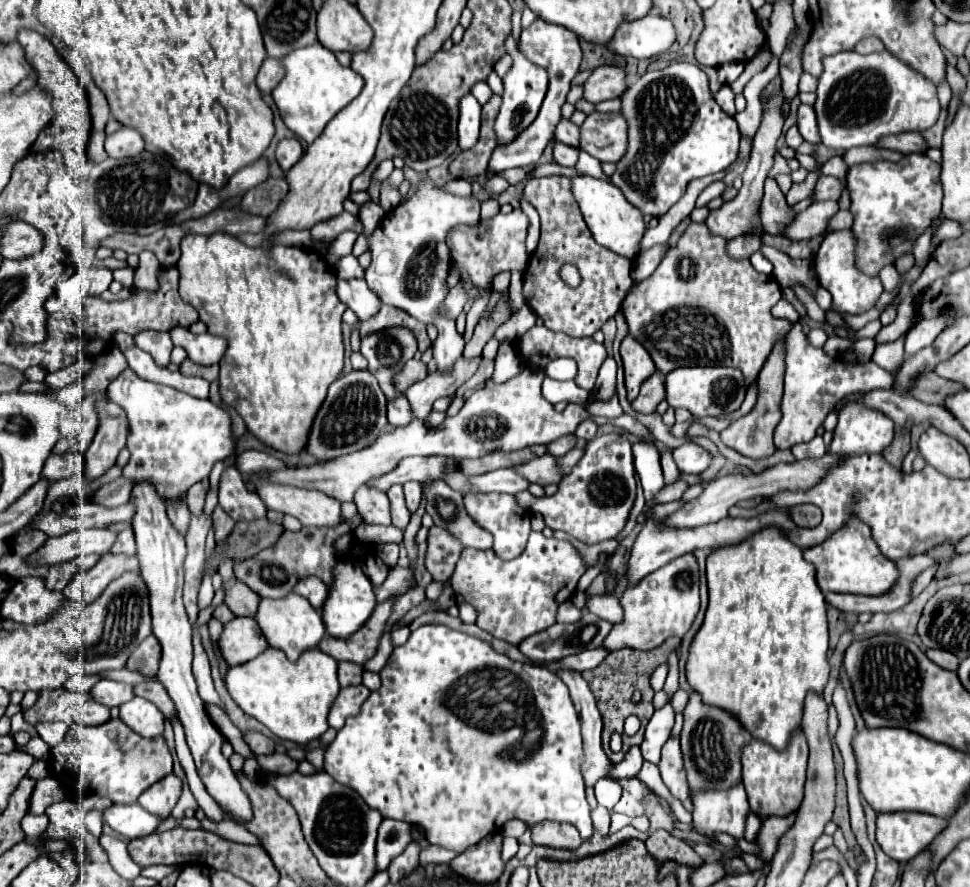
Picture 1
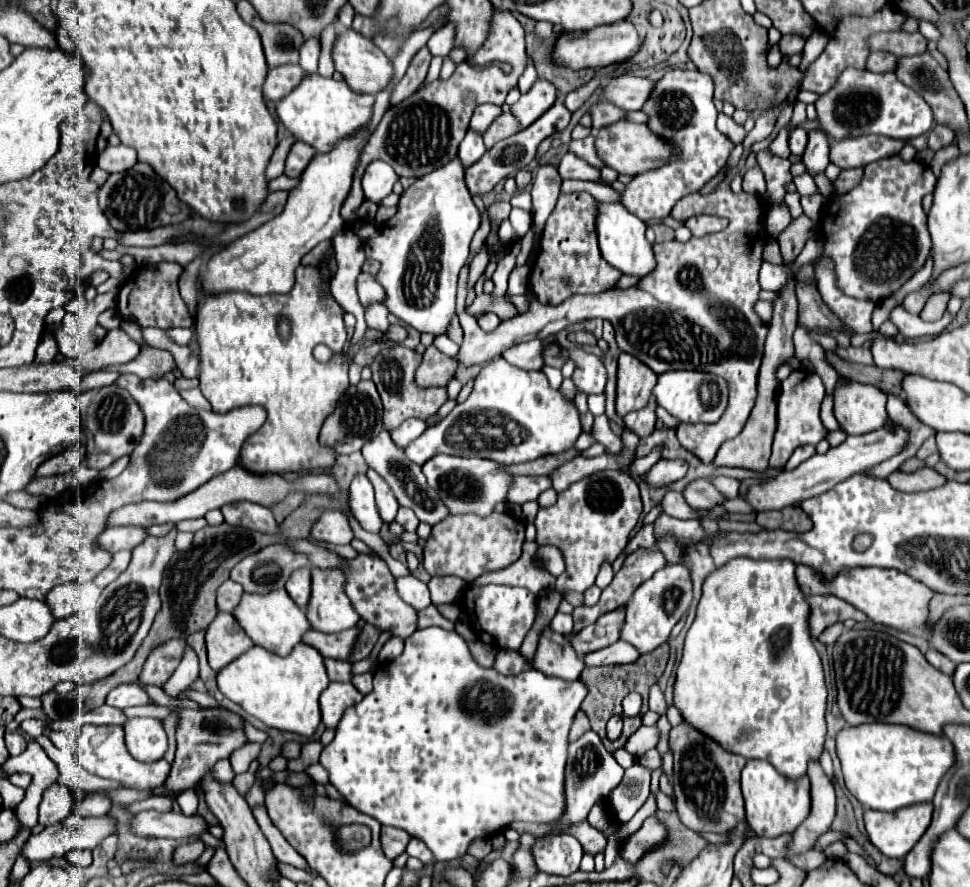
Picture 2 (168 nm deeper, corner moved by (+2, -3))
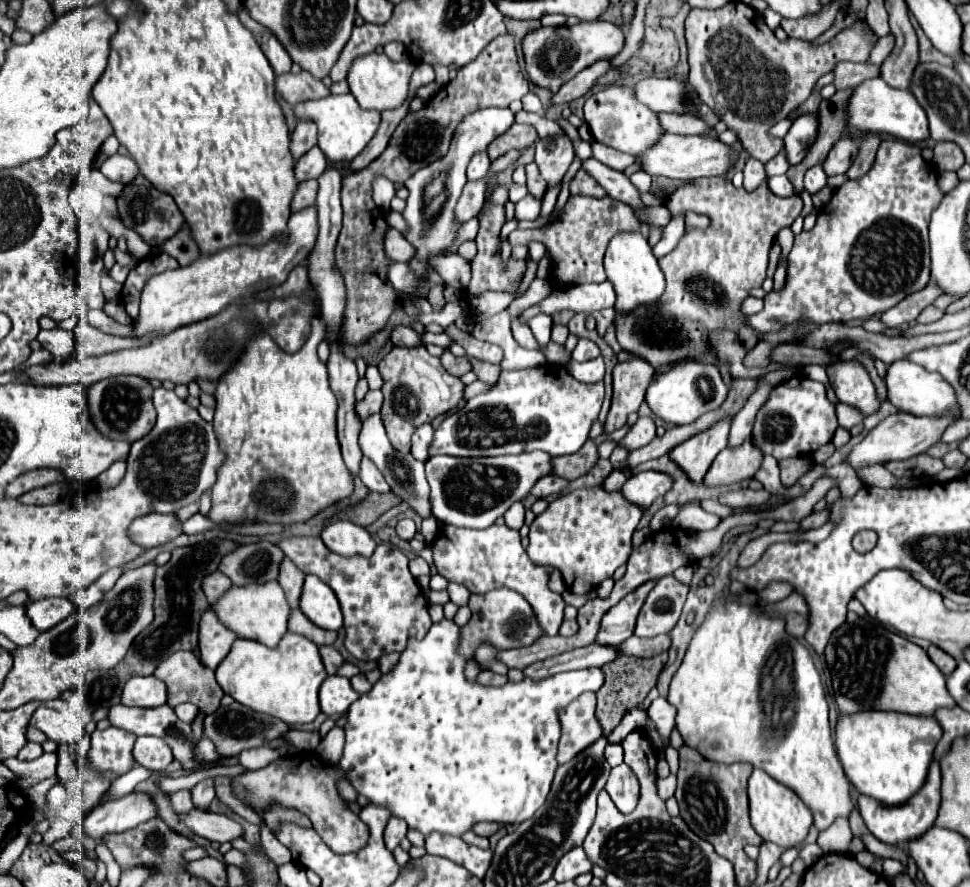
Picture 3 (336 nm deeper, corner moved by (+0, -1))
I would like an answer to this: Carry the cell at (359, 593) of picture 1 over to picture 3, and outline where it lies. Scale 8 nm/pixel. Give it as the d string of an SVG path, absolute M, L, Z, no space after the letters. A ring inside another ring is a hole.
M306 575L304 591L300 597L300 609L314 625L322 629L338 631L344 625L336 593L316 575Z

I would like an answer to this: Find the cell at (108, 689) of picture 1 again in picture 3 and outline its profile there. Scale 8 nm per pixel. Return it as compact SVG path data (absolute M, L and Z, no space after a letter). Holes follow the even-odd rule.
M132 677L122 691L122 705L130 707L158 707L166 703L166 687L154 677Z

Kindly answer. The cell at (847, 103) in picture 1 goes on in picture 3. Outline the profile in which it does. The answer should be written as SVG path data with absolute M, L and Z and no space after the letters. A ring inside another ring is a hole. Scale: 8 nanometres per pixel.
M880 77L866 79L854 89L854 93L850 95L848 105L846 105L846 115L848 115L848 127L854 127L862 133L866 133L866 131L886 133L886 135L892 135L896 139L910 141L910 143L924 141L930 137L926 113L920 107L920 103L916 101L916 97L912 95L912 91L894 89L888 83L884 83L884 79L880 79Z

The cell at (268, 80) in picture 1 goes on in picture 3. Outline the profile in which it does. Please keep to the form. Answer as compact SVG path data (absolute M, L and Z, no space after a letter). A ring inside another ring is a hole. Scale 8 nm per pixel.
M308 71L300 73L284 73L276 77L276 93L280 93L290 105L300 103L300 99L312 99L312 97L324 97L328 95L328 87L316 77L312 77Z

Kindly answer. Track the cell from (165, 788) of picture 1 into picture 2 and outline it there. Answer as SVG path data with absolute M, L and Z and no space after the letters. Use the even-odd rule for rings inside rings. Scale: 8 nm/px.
M224 707L220 709L184 709L180 713L178 729L176 729L176 759L172 763L172 773L164 785L184 791L196 785L204 777L204 773L220 759L228 759L236 749L248 743L244 733L244 719Z

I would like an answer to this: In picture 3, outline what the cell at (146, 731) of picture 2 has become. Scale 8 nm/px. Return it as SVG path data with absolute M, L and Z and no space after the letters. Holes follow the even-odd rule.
M138 737L134 745L134 759L138 765L154 771L164 771L172 761L172 749L160 737Z

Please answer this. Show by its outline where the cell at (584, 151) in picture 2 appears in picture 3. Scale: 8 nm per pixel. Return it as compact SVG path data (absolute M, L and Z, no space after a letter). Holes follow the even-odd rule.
M598 141L592 143L592 155L594 155L600 163L608 165L610 169L618 169L618 171L624 171L628 165L634 163L634 157L630 157L630 155L626 155L626 153L620 153L620 151L612 149L612 147L604 147L604 145L598 143Z

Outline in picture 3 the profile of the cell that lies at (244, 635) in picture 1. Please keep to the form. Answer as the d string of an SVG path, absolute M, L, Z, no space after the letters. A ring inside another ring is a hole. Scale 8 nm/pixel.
M208 609L202 615L198 647L202 653L202 663L206 667L216 669L224 661L224 657L230 653L232 643L236 639L238 639L238 635L232 629L228 629L212 609Z

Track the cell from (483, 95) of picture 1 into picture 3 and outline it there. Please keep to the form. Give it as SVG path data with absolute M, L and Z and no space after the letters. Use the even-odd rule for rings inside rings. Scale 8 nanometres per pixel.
M488 107L488 109L480 109L474 111L472 115L464 117L462 123L456 129L456 135L452 139L450 151L430 163L428 167L416 171L404 185L410 191L408 199L406 199L406 209L402 211L402 217L408 225L408 231L404 233L404 239L416 249L416 255L408 261L408 267L412 269L414 275L418 275L422 281L428 281L428 269L436 271L430 263L430 259L434 255L444 255L452 243L458 237L458 231L462 227L462 223L456 219L456 203L462 195L462 189L466 185L466 167L468 167L468 159L476 153L476 151L486 151L488 143L492 139L496 139L496 135L500 135L500 131L506 131L510 125L514 123L514 113L510 109L498 109L498 107Z

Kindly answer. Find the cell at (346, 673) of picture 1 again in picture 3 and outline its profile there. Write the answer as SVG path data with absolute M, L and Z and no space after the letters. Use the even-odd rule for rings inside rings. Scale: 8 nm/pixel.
M320 647L320 655L328 675L336 675L336 671L344 665L344 657L334 647Z

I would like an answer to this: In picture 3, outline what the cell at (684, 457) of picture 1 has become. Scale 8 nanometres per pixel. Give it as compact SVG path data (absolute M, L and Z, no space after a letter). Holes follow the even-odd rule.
M642 471L632 475L622 491L632 499L632 503L640 503L640 507L650 507L656 497L662 497L672 487L672 477L660 471Z

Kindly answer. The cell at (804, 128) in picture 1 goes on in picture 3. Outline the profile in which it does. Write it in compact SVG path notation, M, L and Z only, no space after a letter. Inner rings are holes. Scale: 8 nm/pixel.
M814 165L806 171L804 175L804 187L808 189L810 195L814 195L816 191L820 191L826 185L826 173L822 169L822 165Z

